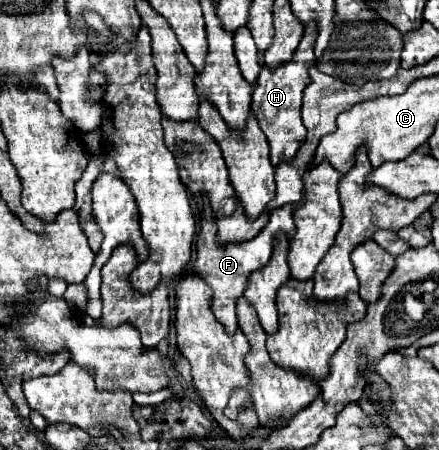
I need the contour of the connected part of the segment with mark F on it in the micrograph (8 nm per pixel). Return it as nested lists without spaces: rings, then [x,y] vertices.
[[[205,199],[205,207],[203,207],[203,219],[201,219],[201,231],[197,237],[197,261],[195,261],[195,269],[197,273],[205,279],[205,283],[213,289],[213,313],[217,317],[219,323],[223,323],[225,331],[229,335],[233,335],[237,331],[237,313],[235,313],[235,301],[237,297],[243,295],[243,289],[247,285],[247,277],[259,269],[265,267],[265,263],[269,263],[271,253],[273,253],[273,237],[283,231],[289,237],[295,233],[295,223],[293,223],[293,209],[297,205],[285,205],[281,209],[275,209],[271,213],[271,221],[267,223],[267,227],[255,237],[249,239],[245,243],[229,243],[229,245],[219,245],[217,239],[217,223],[215,217],[211,213],[211,207]]]

